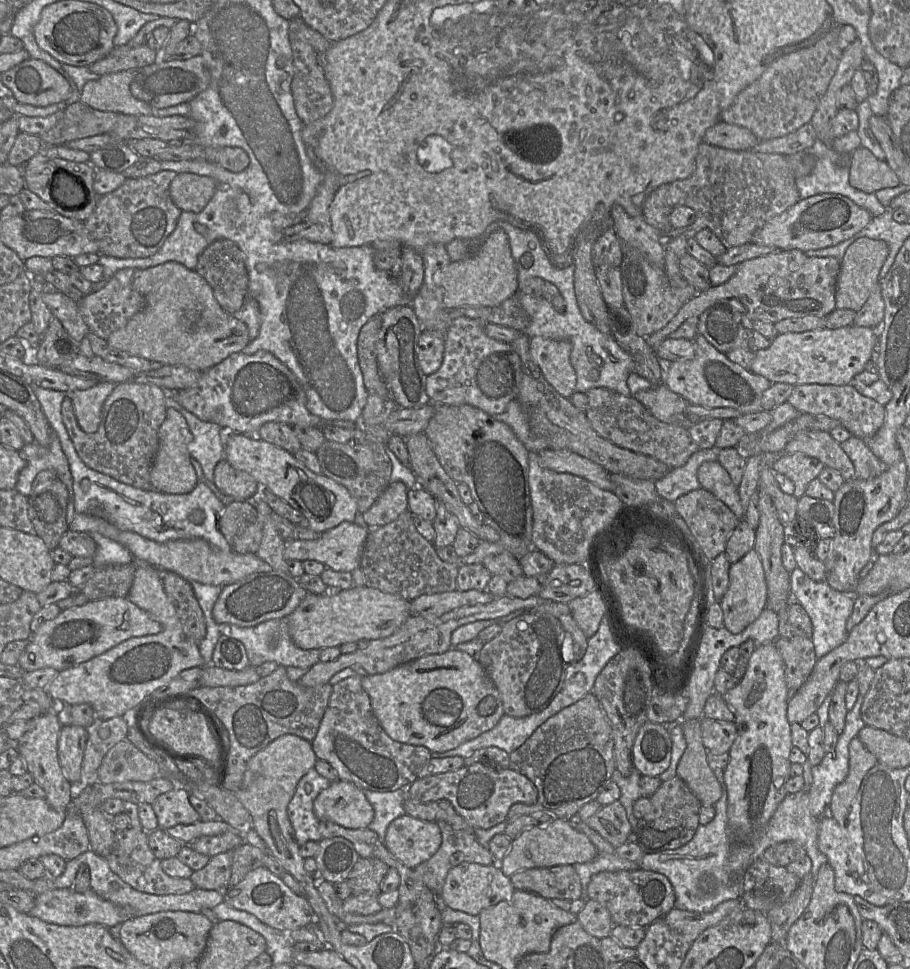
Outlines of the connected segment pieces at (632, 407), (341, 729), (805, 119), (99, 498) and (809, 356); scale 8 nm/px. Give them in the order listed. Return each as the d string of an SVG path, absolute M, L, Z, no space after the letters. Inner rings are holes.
M592 388L584 393L588 398L585 415L593 430L618 447L652 457L671 469L683 466L699 446L682 425L656 419L639 401L607 388Z
M359 675L348 677L341 680L333 686L331 696L329 698L328 706L324 712L323 718L321 720L319 729L315 738L312 740L311 745L316 757L329 763L337 772L338 778L342 781L347 781L355 784L361 789L366 789L374 792L390 792L395 791L400 788L407 788L412 782L417 778L418 771L431 759L431 751L424 746L409 745L392 740L382 729L378 723L376 717L373 714L370 699L368 694L363 690L361 686L362 677Z
M836 24L813 45L785 54L767 65L761 76L744 88L732 104L722 111L720 120L750 130L759 140L770 140L796 131L809 124L821 98L828 90L843 55L838 46L840 25Z
M33 386L35 395L51 427L56 432L61 448L68 460L73 478L74 508L76 513L99 517L121 531L131 531L159 544L173 540L204 539L223 552L232 549L218 528L218 519L225 510L225 504L204 483L198 482L187 494L170 494L156 490L148 491L124 484L106 474L88 467L77 454L63 423L61 405L68 393ZM195 510L205 514L202 524L194 524L190 515Z
M847 326L838 329L816 329L802 333L778 334L764 350L755 353L750 367L752 373L763 376L771 383L785 383L793 386L804 384L849 385L871 360L878 343L878 331L868 327Z

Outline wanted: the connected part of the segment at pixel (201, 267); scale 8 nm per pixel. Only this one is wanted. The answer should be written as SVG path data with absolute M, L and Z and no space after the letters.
M225 238L213 241L199 255L194 270L210 285L217 302L226 313L233 315L248 298L245 255L233 241Z

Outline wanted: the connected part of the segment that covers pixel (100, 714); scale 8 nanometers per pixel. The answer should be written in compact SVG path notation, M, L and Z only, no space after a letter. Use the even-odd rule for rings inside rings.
M134 559L134 565L136 566L134 579L127 598L139 608L146 611L153 619L161 623L163 626L162 631L158 634L129 638L86 662L60 671L46 688L47 693L55 702L89 704L96 718L100 720L123 716L130 709L138 711L153 698L151 695L156 690L175 678L181 671L193 667L203 668L205 666L198 645L188 640L184 635L179 617L164 591L159 570L142 560Z

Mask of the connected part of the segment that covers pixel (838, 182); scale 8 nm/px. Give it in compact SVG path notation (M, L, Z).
M818 138L814 145L807 151L804 151L804 153L808 153L813 156L816 162L809 175L795 178L801 199L817 194L835 193L849 198L859 207L866 209L873 217L877 217L887 211L887 208L881 204L875 193L865 193L850 185L849 173L851 153L840 153L840 156L832 147L827 146Z

